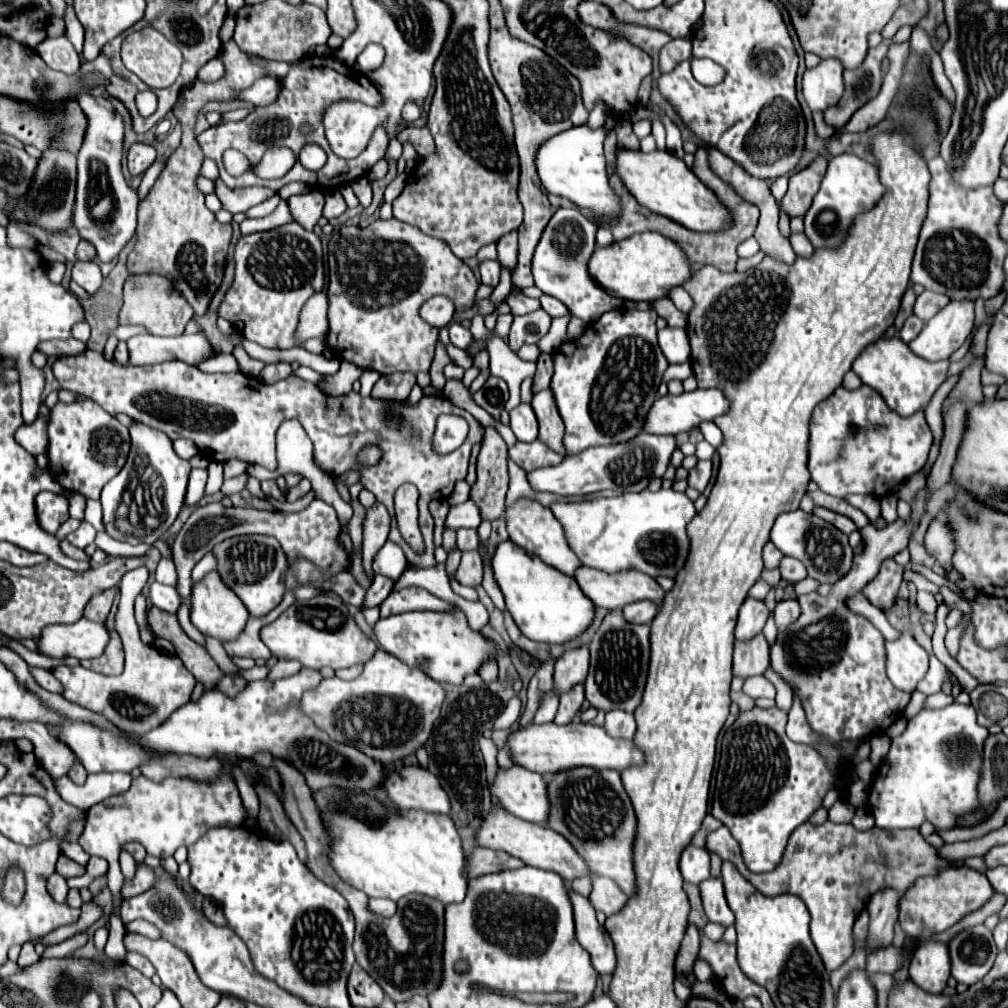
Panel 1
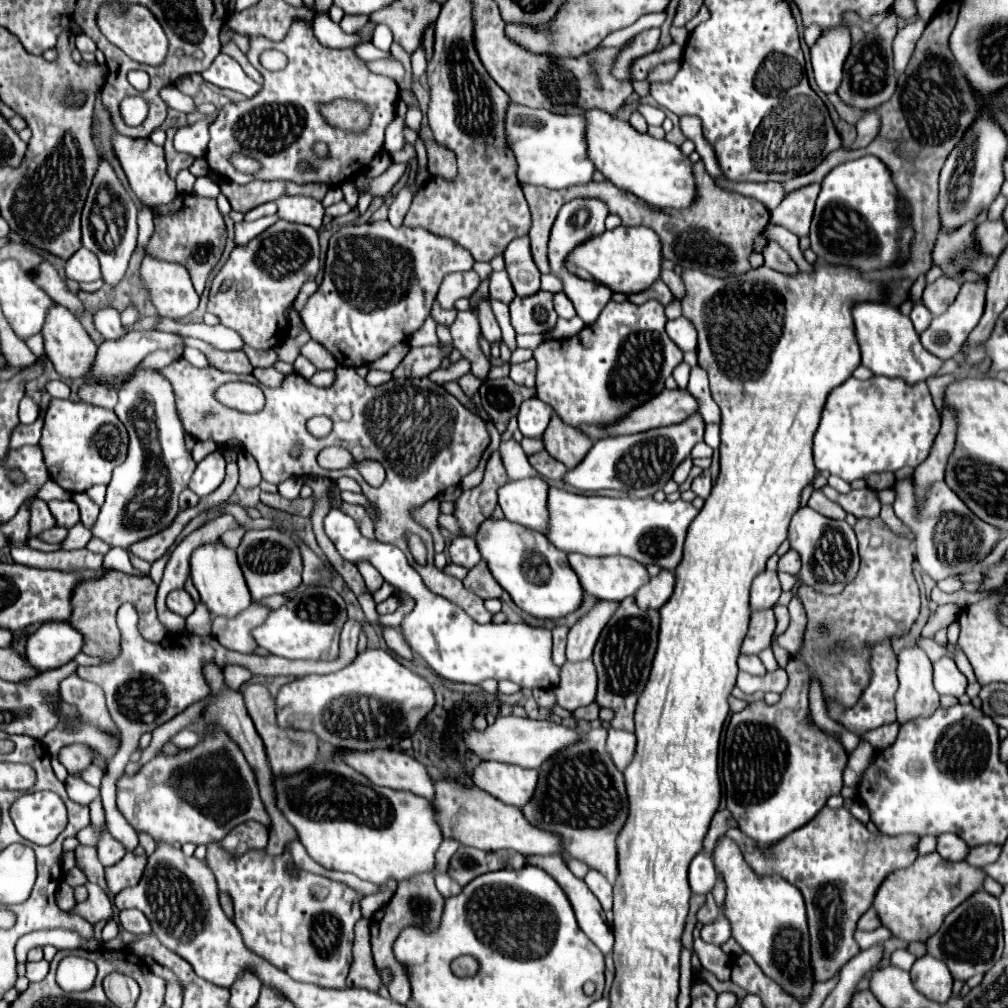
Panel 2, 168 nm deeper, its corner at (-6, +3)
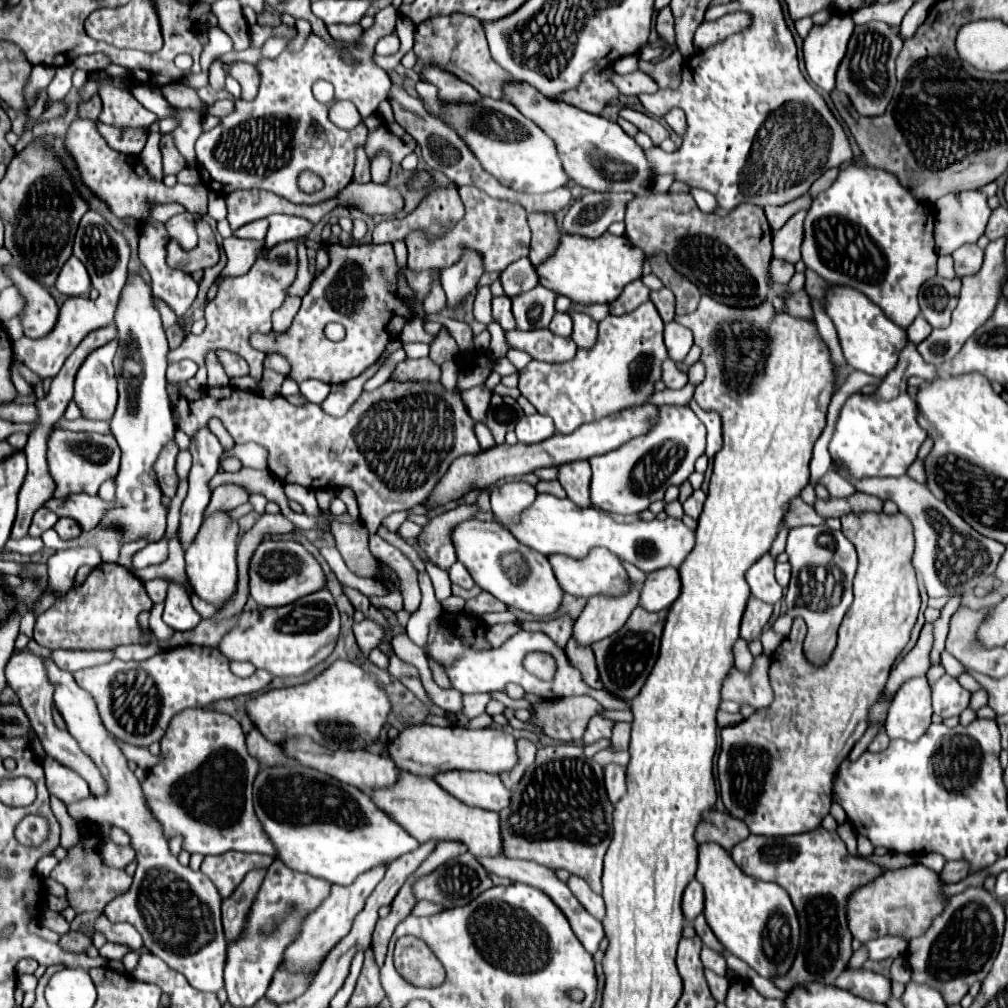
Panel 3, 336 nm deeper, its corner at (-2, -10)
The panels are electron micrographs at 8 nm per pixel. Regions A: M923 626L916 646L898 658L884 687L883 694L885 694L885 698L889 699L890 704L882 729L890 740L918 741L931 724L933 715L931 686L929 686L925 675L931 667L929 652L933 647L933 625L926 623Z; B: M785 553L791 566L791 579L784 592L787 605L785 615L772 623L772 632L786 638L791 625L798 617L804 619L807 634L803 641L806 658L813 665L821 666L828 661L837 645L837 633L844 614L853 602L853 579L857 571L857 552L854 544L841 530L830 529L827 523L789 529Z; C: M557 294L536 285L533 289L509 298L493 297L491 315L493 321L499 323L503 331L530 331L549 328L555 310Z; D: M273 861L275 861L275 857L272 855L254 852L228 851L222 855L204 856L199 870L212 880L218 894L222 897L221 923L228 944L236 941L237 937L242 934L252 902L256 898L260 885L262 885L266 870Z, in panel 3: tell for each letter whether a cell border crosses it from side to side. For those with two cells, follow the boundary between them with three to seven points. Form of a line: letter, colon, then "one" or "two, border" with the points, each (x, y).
A: two, border (924, 676), (916, 676), (906, 680), (897, 689), (890, 701)
B: one
C: two, border (511, 298), (510, 309), (517, 329)
D: two, border (265, 870), (260, 868), (252, 869), (231, 894), (223, 900)

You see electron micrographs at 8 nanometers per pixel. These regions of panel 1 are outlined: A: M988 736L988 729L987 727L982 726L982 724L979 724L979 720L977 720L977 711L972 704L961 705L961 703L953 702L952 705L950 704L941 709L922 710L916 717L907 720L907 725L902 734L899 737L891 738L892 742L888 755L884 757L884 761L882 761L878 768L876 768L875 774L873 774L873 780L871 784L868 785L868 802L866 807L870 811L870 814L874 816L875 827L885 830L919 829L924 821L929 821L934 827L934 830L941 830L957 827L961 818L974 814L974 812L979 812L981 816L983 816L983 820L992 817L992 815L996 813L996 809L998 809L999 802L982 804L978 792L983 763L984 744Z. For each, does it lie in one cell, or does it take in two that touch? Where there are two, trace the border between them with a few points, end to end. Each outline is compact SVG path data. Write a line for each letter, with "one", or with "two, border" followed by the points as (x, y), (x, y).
A: one

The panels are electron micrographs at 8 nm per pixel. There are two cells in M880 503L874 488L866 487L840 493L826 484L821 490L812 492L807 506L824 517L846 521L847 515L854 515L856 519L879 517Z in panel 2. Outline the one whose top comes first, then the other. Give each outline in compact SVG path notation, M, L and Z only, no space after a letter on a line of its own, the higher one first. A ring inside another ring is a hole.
M828 484L821 488L826 498L836 502L843 508L847 515L854 515L856 519L871 519L879 517L881 502L874 488L853 489L847 493L840 493Z
M821 490L812 492L807 506L812 508L812 510L816 510L824 517L831 518L832 520L846 521L847 512L836 502L826 498Z

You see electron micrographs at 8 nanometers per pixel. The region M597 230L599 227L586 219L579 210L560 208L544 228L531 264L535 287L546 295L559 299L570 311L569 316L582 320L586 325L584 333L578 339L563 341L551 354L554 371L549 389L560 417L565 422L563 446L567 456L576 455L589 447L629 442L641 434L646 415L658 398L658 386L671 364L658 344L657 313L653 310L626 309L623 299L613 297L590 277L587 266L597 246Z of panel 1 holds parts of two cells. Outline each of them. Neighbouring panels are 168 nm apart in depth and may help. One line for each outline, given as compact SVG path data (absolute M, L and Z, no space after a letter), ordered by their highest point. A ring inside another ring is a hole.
M560 208L544 228L531 264L535 287L546 295L559 299L570 311L569 316L582 320L585 325L595 323L610 310L624 307L623 299L613 297L598 286L588 272L589 259L593 257L597 246L597 230L599 227L586 219L579 210Z
M625 307L610 310L595 323L587 324L578 339L563 341L551 354L554 371L549 389L565 422L563 446L567 456L576 455L589 447L629 442L644 431L646 415L658 398L658 386L671 364L658 344L657 317L653 310L639 311Z

